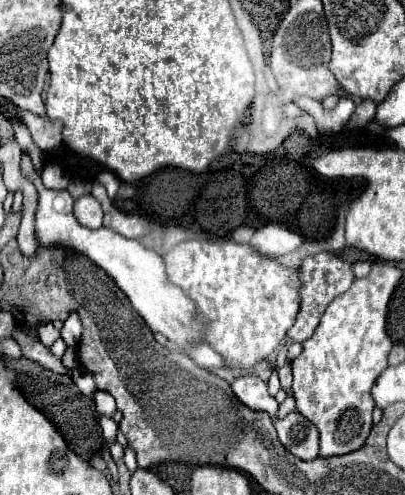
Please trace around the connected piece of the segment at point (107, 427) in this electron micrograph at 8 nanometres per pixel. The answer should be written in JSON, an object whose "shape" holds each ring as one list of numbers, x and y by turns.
{"shape":[[101,416,101,428,103,428,103,436,105,436,105,440,107,442,111,442,111,440,117,440,117,424,111,420,111,418,105,418,105,416]]}

